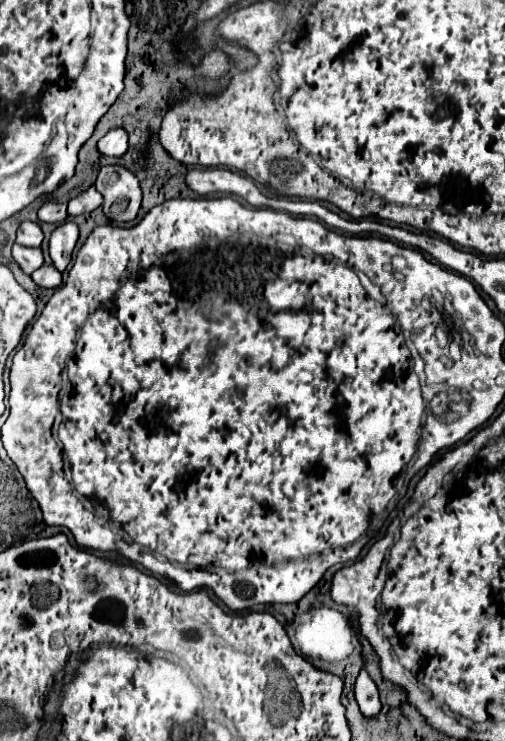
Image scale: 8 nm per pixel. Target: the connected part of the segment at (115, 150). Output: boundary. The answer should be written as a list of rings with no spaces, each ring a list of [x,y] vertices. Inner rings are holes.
[[[116,128],[112,132],[108,132],[100,142],[98,142],[98,150],[106,156],[116,156],[120,158],[126,150],[128,150],[128,132],[124,128]]]

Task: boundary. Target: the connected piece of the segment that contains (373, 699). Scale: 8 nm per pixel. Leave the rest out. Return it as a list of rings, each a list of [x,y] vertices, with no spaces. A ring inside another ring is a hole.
[[[366,670],[360,672],[356,686],[354,686],[354,692],[356,692],[356,702],[358,702],[364,716],[376,716],[380,712],[378,688]]]

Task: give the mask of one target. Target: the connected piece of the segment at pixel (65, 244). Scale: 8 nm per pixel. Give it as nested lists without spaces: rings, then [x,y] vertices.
[[[66,220],[62,222],[50,236],[50,258],[54,262],[54,266],[64,272],[66,266],[70,264],[72,260],[72,252],[74,252],[74,246],[78,242],[78,236],[80,236],[80,230],[78,230],[78,224],[72,222],[72,220]]]

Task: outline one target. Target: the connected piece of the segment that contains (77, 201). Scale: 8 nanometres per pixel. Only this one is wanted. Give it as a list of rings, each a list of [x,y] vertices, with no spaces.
[[[90,186],[88,190],[84,190],[82,194],[78,194],[76,198],[72,198],[68,202],[68,214],[70,216],[80,216],[80,214],[88,214],[92,210],[96,210],[102,204],[102,194]]]

